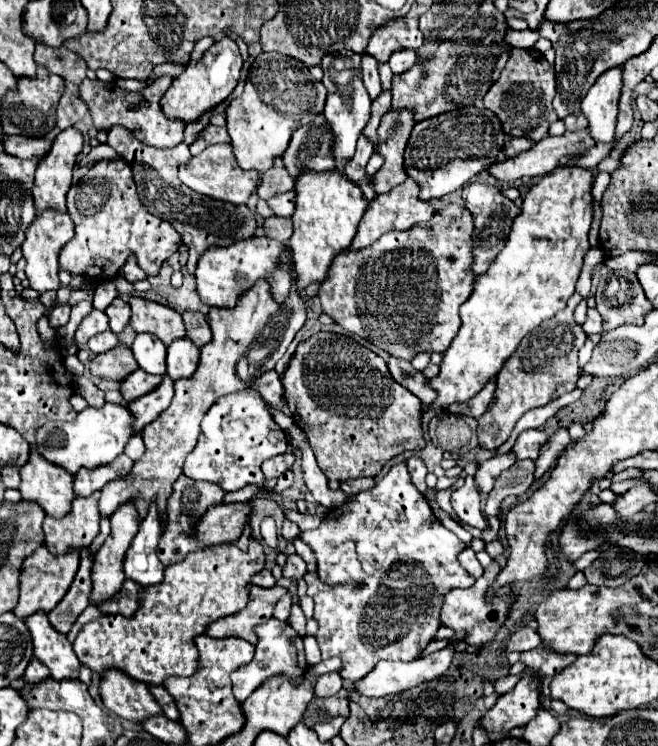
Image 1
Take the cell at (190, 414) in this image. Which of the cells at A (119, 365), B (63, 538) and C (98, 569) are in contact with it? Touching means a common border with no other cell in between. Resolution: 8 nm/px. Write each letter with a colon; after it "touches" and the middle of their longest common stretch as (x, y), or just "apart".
A: apart
B: touches (96, 505)
C: touches (132, 506)

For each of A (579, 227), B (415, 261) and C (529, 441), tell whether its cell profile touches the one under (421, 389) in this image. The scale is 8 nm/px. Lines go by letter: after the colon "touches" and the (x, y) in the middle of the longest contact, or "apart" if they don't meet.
A: touches (435, 391)
B: touches (400, 358)
C: apart

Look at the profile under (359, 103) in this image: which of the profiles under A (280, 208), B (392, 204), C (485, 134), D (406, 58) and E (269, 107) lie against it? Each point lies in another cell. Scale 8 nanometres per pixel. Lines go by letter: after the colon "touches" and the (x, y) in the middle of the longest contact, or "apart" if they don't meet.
A: apart
B: apart
C: apart
D: apart
E: touches (326, 96)

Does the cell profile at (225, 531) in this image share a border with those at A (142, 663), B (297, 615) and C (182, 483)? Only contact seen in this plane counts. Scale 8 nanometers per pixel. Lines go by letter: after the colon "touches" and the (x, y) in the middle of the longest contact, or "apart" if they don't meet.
A: touches (221, 544)
B: apart
C: touches (199, 522)

